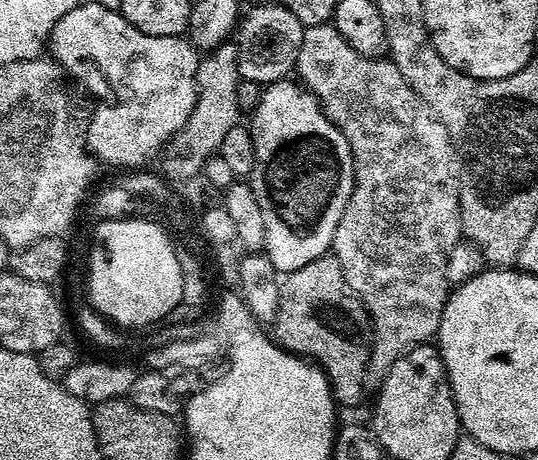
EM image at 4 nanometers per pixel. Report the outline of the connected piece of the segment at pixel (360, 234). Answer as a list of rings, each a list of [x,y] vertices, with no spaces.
[[[333,23],[312,26],[303,31],[300,54],[296,65],[296,76],[304,87],[318,99],[322,111],[342,131],[348,146],[352,150],[354,189],[350,195],[348,206],[344,206],[344,218],[340,218],[340,226],[336,226],[332,255],[340,262],[340,270],[344,274],[344,282],[347,288],[356,297],[357,303],[359,300],[366,307],[366,312],[370,315],[371,322],[374,323],[374,344],[369,345],[370,363],[368,372],[371,377],[378,376],[377,378],[382,378],[389,372],[391,366],[400,359],[403,352],[410,352],[418,344],[431,343],[438,334],[440,318],[448,295],[446,259],[449,256],[449,251],[463,239],[462,215],[460,214],[460,202],[458,201],[459,165],[456,163],[454,143],[446,127],[438,121],[438,117],[422,103],[419,96],[410,89],[408,82],[404,82],[404,78],[393,60],[389,58],[372,60],[367,56],[356,54],[356,50],[352,50],[352,46],[348,46],[348,42],[344,42],[344,38],[340,38],[340,34],[334,29]]]

